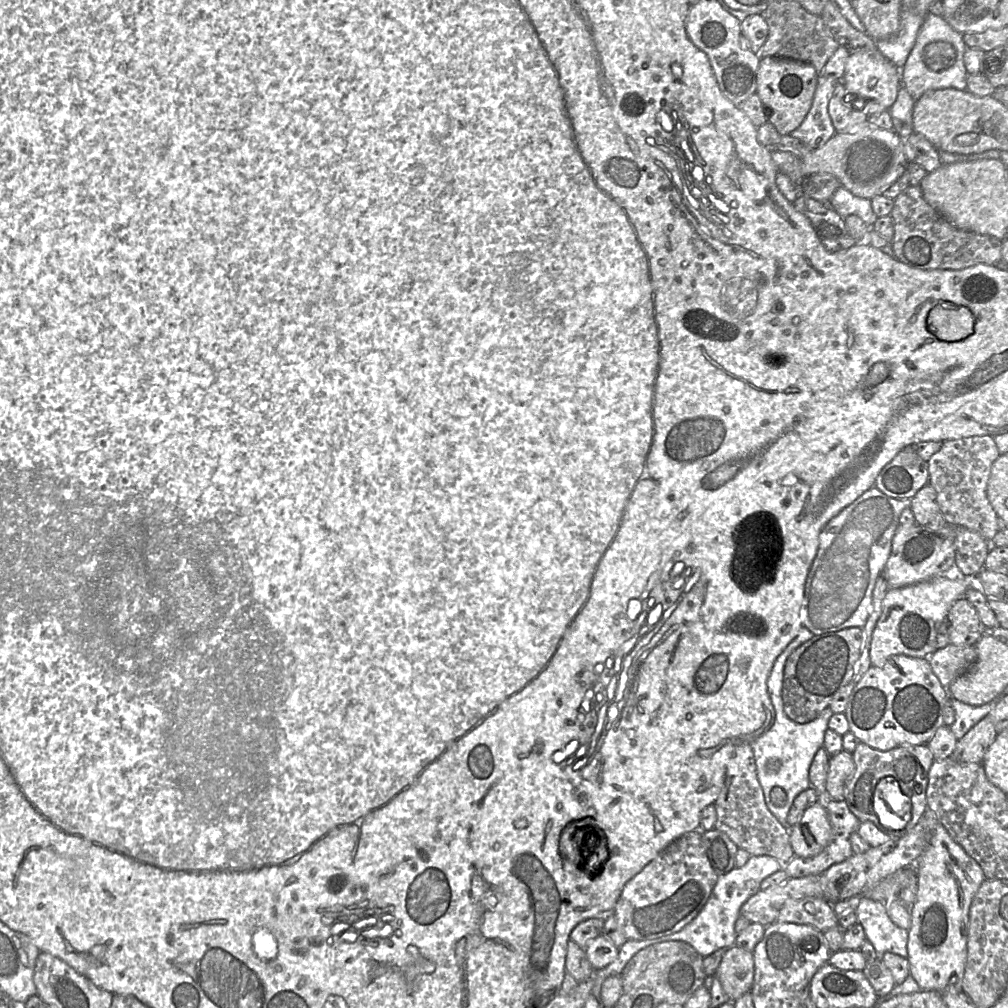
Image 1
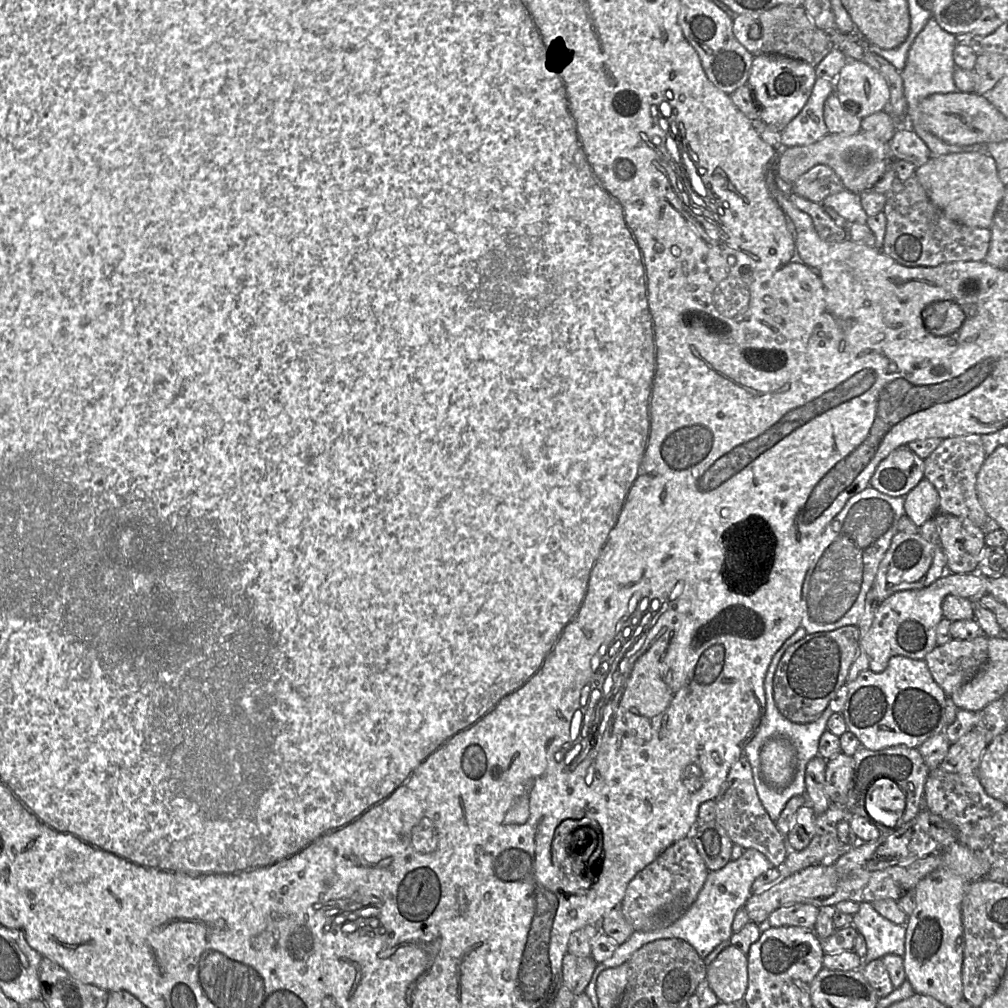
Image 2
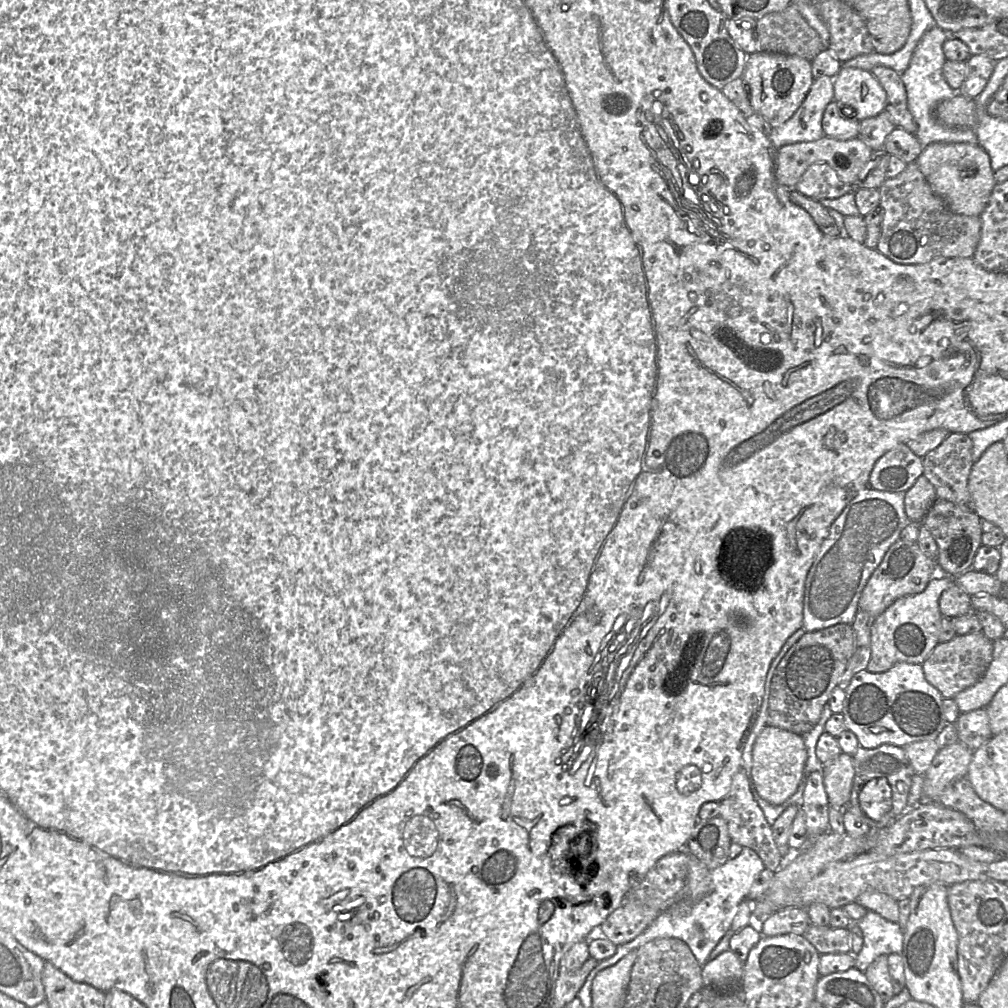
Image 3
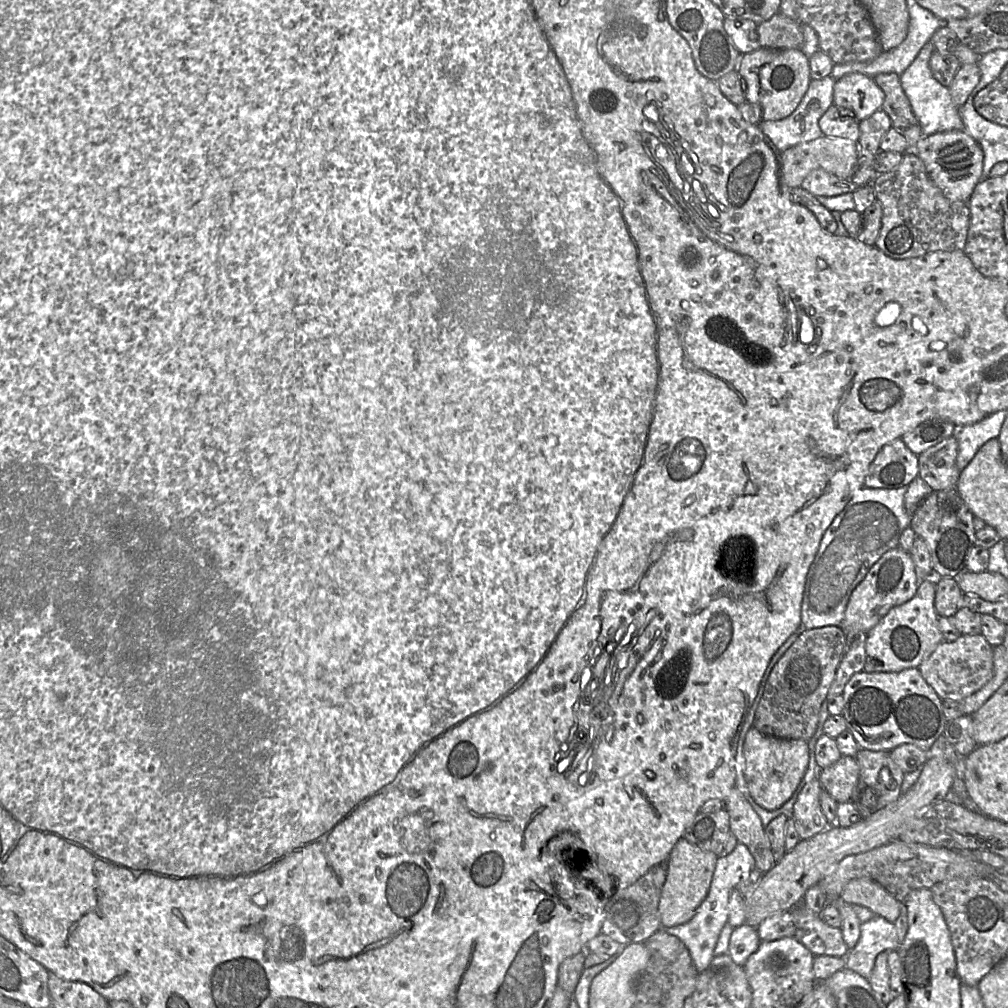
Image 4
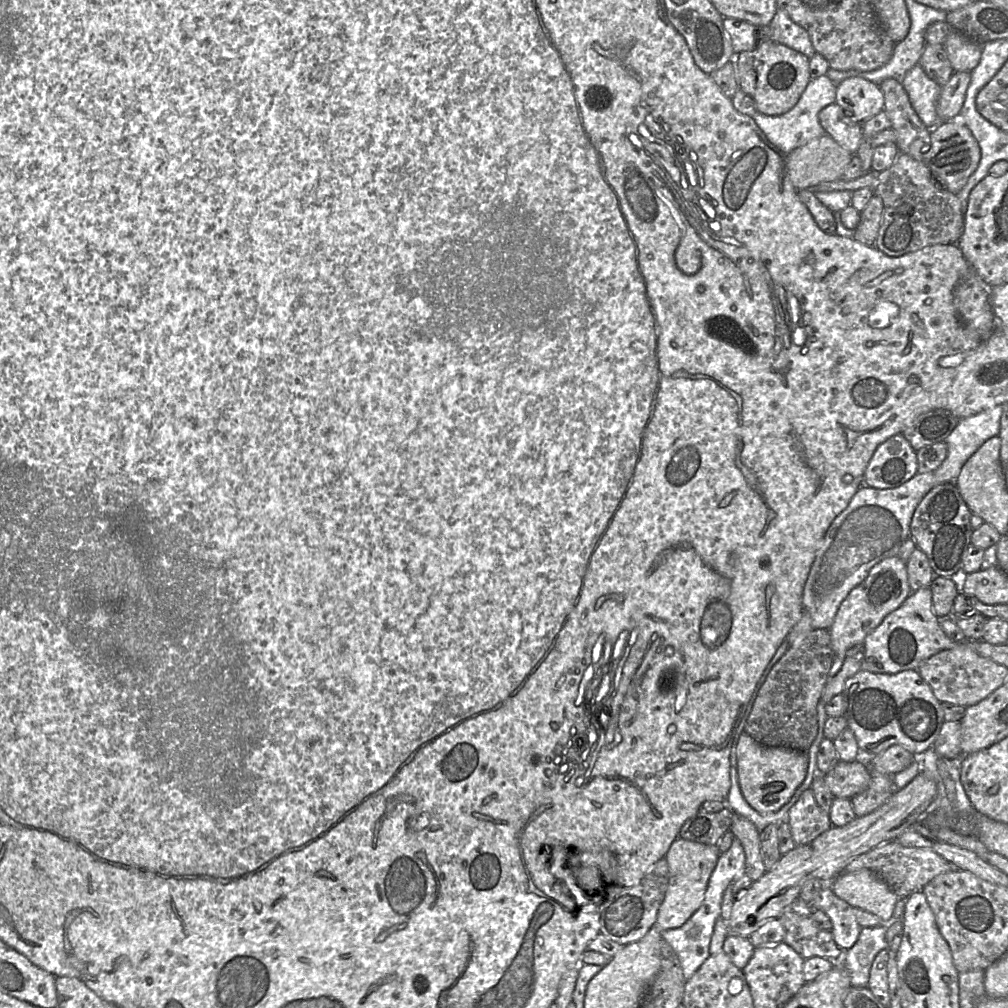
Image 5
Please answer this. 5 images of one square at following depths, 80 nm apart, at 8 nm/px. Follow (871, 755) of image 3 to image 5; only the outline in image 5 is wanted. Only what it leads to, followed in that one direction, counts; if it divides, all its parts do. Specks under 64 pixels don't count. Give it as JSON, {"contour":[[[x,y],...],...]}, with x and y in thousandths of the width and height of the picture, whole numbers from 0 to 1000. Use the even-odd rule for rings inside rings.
{"contour":[[[862,760],[863,775],[860,783],[844,792],[849,811],[858,810],[875,798],[887,787],[886,769],[873,767]]]}

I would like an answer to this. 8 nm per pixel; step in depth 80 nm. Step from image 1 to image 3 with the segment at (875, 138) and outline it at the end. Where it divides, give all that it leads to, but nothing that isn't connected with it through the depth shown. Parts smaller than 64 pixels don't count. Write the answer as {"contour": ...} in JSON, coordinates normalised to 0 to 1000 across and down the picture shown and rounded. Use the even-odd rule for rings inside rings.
{"contour":[[[817,134],[815,137],[802,141],[790,141],[776,145],[770,150],[769,176],[782,188],[788,188],[798,171],[808,162],[819,162],[838,183],[847,185],[852,172],[862,160],[866,149],[852,136],[834,140]]]}

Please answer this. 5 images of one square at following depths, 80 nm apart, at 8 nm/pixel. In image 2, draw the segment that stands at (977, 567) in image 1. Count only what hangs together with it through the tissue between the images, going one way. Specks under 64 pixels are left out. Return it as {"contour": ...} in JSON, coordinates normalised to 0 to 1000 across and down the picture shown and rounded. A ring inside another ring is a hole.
{"contour":[[[934,507],[930,508],[926,514],[931,523],[933,543],[938,552],[940,566],[948,569],[969,568],[970,559],[978,543],[978,528],[958,514]]]}

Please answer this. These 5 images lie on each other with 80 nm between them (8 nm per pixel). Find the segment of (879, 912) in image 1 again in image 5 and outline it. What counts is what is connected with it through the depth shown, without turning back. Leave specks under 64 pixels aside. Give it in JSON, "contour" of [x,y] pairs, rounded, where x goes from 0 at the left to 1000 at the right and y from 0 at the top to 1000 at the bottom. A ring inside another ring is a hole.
{"contour":[[[891,891],[886,904],[886,909],[870,920],[855,920],[849,936],[837,943],[833,952],[835,959],[844,971],[844,978],[861,979],[863,961],[869,947],[880,941],[880,921],[898,904],[899,892]]]}

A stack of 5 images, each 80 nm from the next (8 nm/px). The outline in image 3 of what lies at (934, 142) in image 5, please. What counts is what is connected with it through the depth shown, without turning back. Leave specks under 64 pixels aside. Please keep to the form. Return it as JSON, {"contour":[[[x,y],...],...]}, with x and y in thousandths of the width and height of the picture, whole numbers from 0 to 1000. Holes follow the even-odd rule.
{"contour":[[[925,142],[916,146],[909,162],[927,191],[948,212],[971,215],[989,183],[981,154],[970,143]]]}

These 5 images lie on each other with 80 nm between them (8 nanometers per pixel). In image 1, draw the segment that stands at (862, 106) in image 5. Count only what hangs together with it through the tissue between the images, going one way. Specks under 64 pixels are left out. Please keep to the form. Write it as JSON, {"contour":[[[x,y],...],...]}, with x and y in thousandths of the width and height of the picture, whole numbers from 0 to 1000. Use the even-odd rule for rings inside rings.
{"contour":[[[872,50],[867,52],[847,52],[843,53],[840,59],[834,81],[840,93],[846,93],[858,99],[857,107],[851,110],[864,115],[882,109],[889,100],[894,87],[894,67],[879,58]]]}

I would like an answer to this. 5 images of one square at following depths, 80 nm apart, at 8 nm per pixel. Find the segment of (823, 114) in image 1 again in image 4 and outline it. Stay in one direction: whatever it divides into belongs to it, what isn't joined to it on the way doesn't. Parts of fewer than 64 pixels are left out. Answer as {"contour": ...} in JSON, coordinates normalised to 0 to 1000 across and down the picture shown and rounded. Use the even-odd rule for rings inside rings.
{"contour":[[[823,74],[815,78],[806,78],[791,107],[781,116],[771,119],[756,119],[752,126],[773,150],[778,150],[795,141],[802,141],[814,136],[813,118],[826,103],[828,78]]]}

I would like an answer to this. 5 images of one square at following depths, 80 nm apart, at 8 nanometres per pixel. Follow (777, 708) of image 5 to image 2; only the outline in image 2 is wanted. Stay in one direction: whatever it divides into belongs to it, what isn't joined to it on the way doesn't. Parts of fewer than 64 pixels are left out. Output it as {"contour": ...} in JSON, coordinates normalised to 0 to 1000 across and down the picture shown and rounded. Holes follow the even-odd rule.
{"contour":[[[840,620],[826,626],[801,629],[780,645],[771,661],[767,675],[768,696],[780,713],[787,717],[800,718],[814,710],[830,686],[839,679],[842,664],[851,649],[852,632],[851,622]]]}

